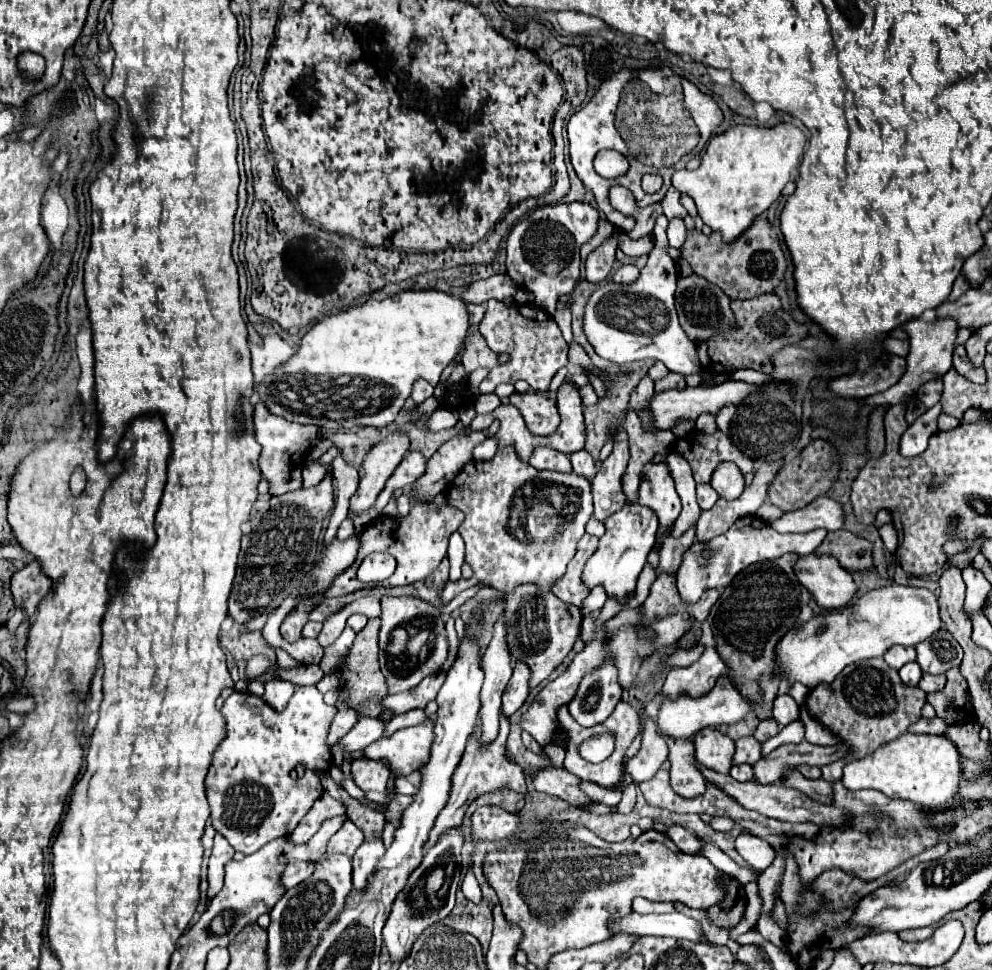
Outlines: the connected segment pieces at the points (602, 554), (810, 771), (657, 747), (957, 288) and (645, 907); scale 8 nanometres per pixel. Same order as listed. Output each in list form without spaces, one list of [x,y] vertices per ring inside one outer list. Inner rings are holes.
[[[634,503],[634,505],[622,507],[616,515],[610,515],[604,521],[604,525],[606,525],[606,533],[600,539],[596,553],[588,559],[588,563],[582,571],[582,583],[590,591],[596,585],[600,585],[600,587],[604,587],[608,597],[614,597],[618,603],[626,603],[636,589],[636,579],[646,565],[648,553],[654,547],[658,519],[650,509]]]
[[[796,765],[796,767],[788,767],[788,769],[786,769],[786,773],[784,773],[784,777],[786,777],[786,775],[788,775],[788,771],[792,771],[792,769],[800,771],[806,779],[820,779],[820,777],[822,777],[820,767],[810,767],[810,765]]]
[[[646,719],[642,747],[640,747],[638,755],[628,763],[628,773],[638,783],[648,781],[666,759],[668,759],[668,745],[666,745],[664,737],[660,737],[656,733],[656,723],[652,719]]]
[[[960,275],[960,277],[954,281],[954,289],[952,289],[948,301],[956,301],[956,299],[958,299],[962,293],[966,293],[968,289],[970,289],[970,283],[966,283],[966,277]]]
[[[636,897],[636,899],[632,901],[632,909],[634,909],[636,913],[672,913],[672,911],[666,911],[666,909],[668,909],[666,905],[662,905],[662,909],[660,909],[658,903],[646,901],[646,899],[642,899],[642,897]]]

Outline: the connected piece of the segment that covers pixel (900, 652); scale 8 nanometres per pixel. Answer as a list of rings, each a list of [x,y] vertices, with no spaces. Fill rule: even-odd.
[[[894,645],[894,647],[890,647],[890,649],[886,651],[884,659],[886,659],[886,663],[888,663],[890,667],[900,669],[900,667],[904,667],[906,663],[916,661],[916,649],[914,649],[914,647],[902,647],[902,645]]]

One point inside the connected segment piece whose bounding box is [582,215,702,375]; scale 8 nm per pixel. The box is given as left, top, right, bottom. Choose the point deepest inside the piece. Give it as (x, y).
(624, 323)

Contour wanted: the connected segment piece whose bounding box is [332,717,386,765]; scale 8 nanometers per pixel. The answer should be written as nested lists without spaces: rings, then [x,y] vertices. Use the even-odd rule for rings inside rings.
[[[364,717],[360,719],[338,743],[338,747],[332,747],[332,761],[336,765],[340,765],[340,761],[344,759],[344,753],[354,753],[354,751],[362,751],[366,749],[370,743],[374,743],[376,739],[382,737],[386,723],[376,717]]]

